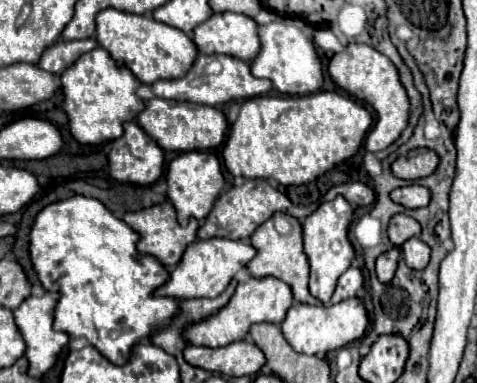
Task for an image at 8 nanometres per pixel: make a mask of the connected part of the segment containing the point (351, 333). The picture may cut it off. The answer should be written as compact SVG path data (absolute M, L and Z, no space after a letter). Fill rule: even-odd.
M356 297L344 299L344 301L340 301L336 305L328 305L328 307L296 303L290 307L290 311L282 323L282 333L298 353L316 355L316 353L336 351L336 349L364 337L368 323L370 323L368 311L366 311L364 303Z

